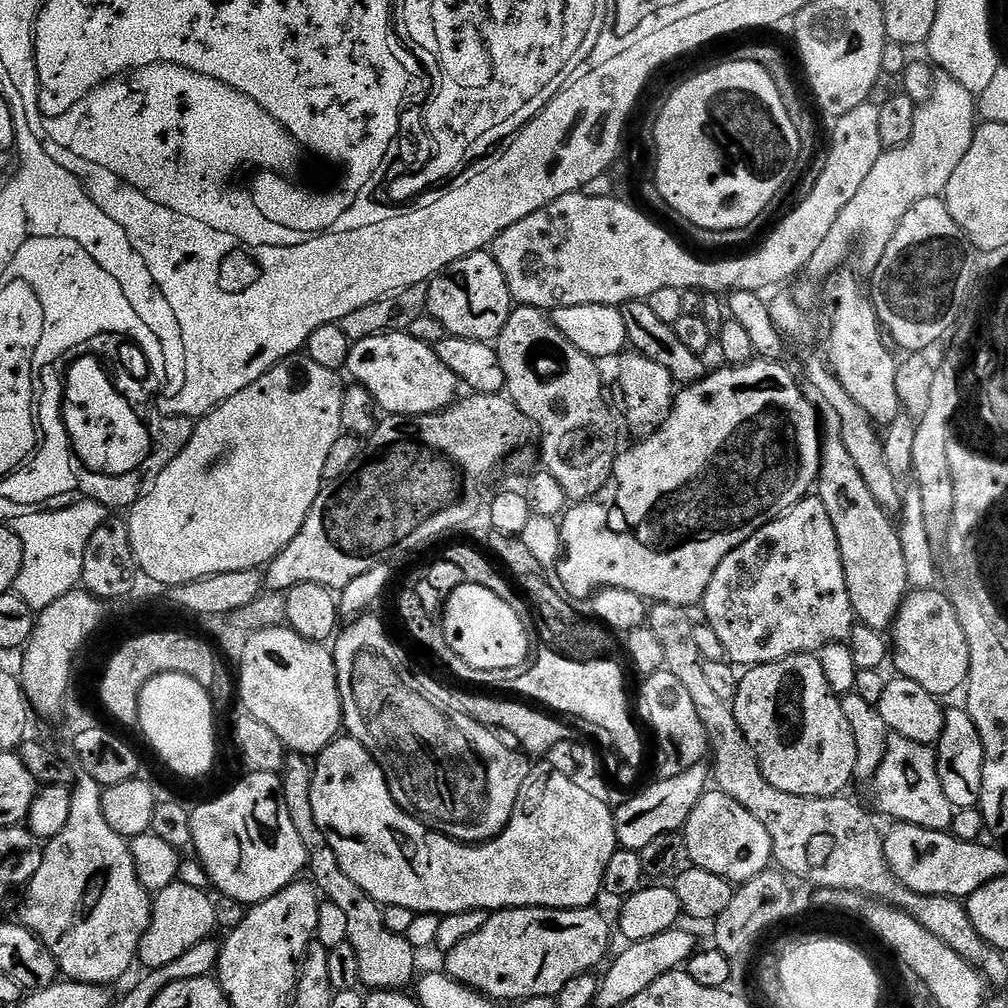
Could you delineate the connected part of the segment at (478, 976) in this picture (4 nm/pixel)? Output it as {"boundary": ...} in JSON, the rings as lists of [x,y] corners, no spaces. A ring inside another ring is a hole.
{"boundary":[[[599,907],[590,908],[506,908],[498,912],[491,913],[486,922],[486,926],[482,926],[482,930],[478,930],[478,934],[470,934],[470,938],[466,938],[466,942],[458,942],[458,946],[454,946],[454,950],[446,953],[446,971],[460,984],[465,984],[468,988],[473,988],[476,992],[488,997],[489,1000],[503,1002],[515,1002],[517,1000],[529,1000],[530,998],[538,998],[539,996],[557,997],[559,992],[572,978],[584,973],[591,973],[596,970],[600,963],[605,963],[604,955],[608,952],[608,924],[604,921],[604,916],[599,912]]]}

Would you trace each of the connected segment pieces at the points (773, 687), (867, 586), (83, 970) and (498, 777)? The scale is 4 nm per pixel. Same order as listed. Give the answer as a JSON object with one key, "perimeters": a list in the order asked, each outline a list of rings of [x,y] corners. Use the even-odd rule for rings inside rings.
{"perimeters":[[[[803,652],[787,656],[769,664],[758,664],[740,676],[732,712],[738,718],[748,749],[756,756],[760,772],[778,790],[795,796],[839,796],[848,783],[853,783],[855,758],[858,755],[851,734],[850,722],[846,720],[841,697],[830,690],[826,674],[822,674],[819,655]]],[[[821,403],[818,411],[822,425],[822,439],[820,474],[816,477],[814,492],[819,496],[822,506],[826,506],[830,522],[834,522],[834,534],[846,578],[848,602],[859,623],[887,633],[904,604],[905,596],[910,591],[898,528],[893,517],[884,511],[884,507],[876,501],[874,494],[870,494],[866,478],[858,474],[854,458],[850,458],[842,442],[842,422],[834,411],[834,406]]],[[[83,774],[71,785],[70,818],[53,840],[47,841],[42,852],[40,868],[23,889],[19,923],[35,933],[56,959],[59,971],[67,979],[87,984],[112,986],[138,960],[140,943],[152,921],[153,897],[138,882],[129,841],[118,835],[102,814],[102,785]]],[[[365,614],[351,621],[330,648],[347,735],[362,742],[368,753],[380,762],[394,802],[408,815],[419,817],[431,831],[459,840],[461,844],[493,840],[510,822],[514,802],[518,802],[518,794],[530,771],[529,757],[515,747],[507,748],[491,727],[439,704],[428,693],[427,686],[408,669],[403,650],[388,637],[383,622],[372,615]]]]}

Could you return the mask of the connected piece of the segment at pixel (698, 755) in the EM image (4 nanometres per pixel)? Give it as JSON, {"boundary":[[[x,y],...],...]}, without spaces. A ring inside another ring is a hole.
{"boundary":[[[666,670],[655,672],[643,683],[640,688],[638,716],[641,721],[644,719],[652,727],[652,732],[664,751],[659,775],[664,778],[677,776],[696,764],[704,764],[710,752],[708,735],[702,726],[702,718],[698,718],[698,710],[694,710],[694,701],[686,691],[686,686],[682,686],[682,682],[678,682],[678,678],[674,678],[674,674]]]}

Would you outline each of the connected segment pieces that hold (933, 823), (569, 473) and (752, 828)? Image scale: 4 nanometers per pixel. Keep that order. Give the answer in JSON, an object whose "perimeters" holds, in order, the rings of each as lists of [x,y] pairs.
{"perimeters":[[[[889,743],[886,748],[882,764],[870,786],[875,806],[902,824],[917,824],[935,832],[951,829],[954,809],[938,778],[935,751],[929,745],[911,743],[908,754],[902,754],[895,744]]],[[[513,307],[510,318],[502,330],[502,334],[494,342],[494,347],[498,358],[502,362],[504,387],[508,399],[516,403],[518,410],[522,410],[525,421],[527,421],[531,427],[533,424],[533,426],[540,431],[540,456],[544,459],[544,464],[542,464],[543,471],[554,474],[554,478],[562,486],[562,490],[566,490],[569,501],[579,502],[589,500],[591,496],[598,494],[598,490],[602,490],[602,486],[610,478],[612,464],[618,455],[618,447],[616,448],[616,420],[612,417],[612,412],[608,409],[607,402],[604,401],[604,380],[600,377],[601,365],[593,360],[591,356],[582,354],[582,350],[578,350],[578,346],[574,346],[574,342],[570,342],[570,338],[566,338],[566,336],[558,330],[558,326],[554,326],[551,315],[549,315],[547,311],[539,308]]],[[[719,790],[705,792],[698,806],[694,806],[682,829],[682,848],[695,867],[710,870],[710,874],[718,874],[736,886],[769,871],[773,863],[772,843],[766,826],[762,826],[750,810],[738,806],[734,798]]]]}

